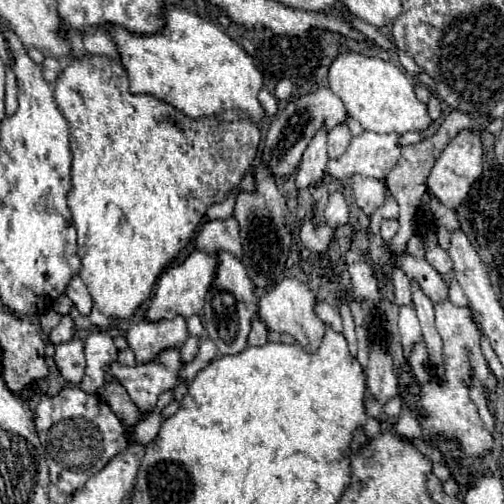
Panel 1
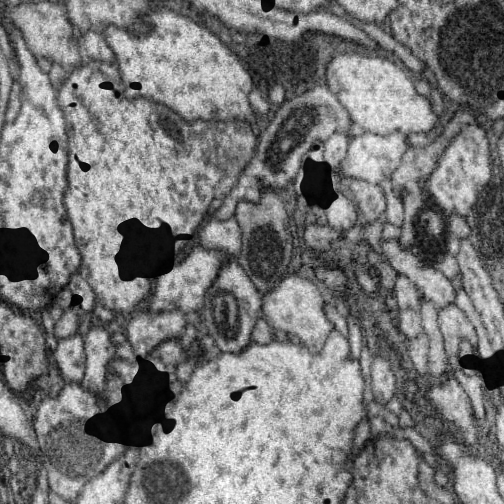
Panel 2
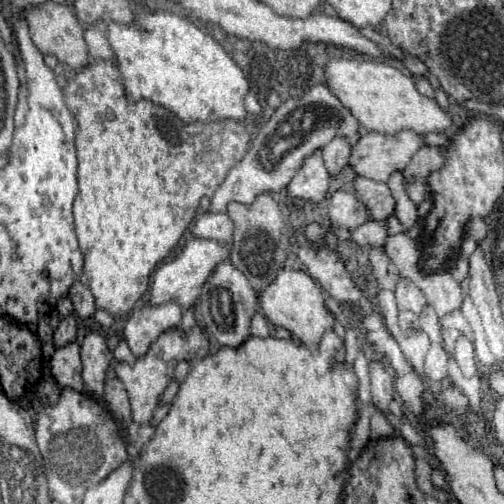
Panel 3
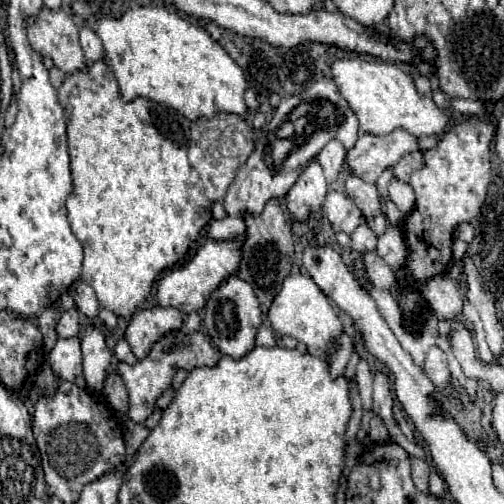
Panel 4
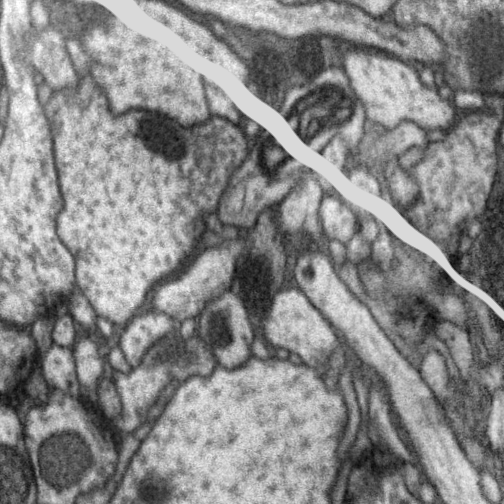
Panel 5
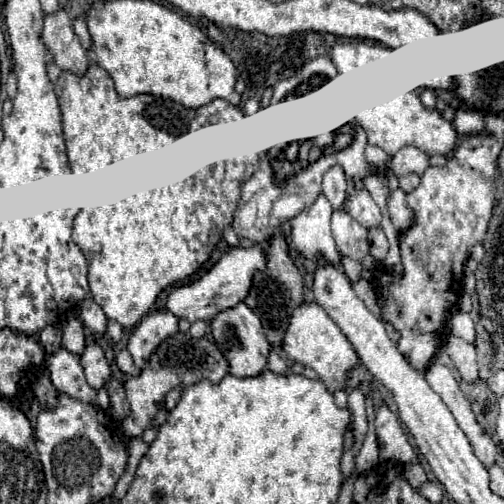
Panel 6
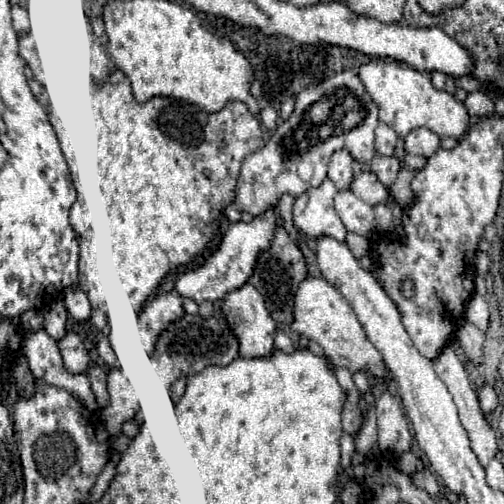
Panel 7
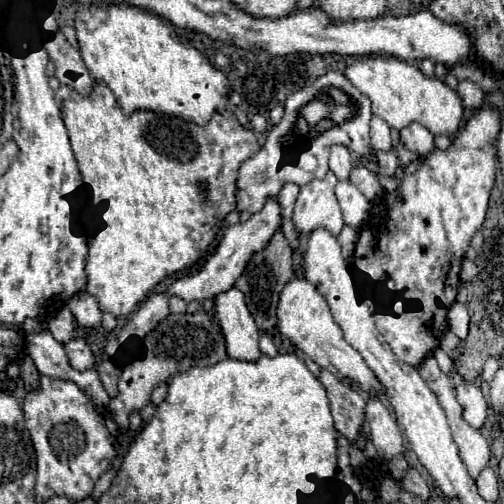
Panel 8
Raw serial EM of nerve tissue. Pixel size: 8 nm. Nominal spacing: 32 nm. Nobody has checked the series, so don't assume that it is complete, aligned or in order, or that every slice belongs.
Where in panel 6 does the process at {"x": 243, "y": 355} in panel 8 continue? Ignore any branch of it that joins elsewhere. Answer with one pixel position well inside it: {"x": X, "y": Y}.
{"x": 238, "y": 332}

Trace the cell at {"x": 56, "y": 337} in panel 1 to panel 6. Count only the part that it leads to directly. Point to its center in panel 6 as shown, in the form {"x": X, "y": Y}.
{"x": 74, "y": 331}

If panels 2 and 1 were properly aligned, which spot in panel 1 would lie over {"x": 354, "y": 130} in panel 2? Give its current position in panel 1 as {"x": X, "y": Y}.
{"x": 354, "y": 128}

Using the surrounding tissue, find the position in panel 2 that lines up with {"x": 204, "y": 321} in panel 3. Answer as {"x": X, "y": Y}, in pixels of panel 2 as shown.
{"x": 206, "y": 330}

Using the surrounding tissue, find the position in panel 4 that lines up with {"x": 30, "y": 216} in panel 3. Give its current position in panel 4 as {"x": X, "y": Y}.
{"x": 20, "y": 208}

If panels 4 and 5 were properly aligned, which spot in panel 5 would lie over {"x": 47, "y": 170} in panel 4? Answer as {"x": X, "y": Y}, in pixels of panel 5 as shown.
{"x": 35, "y": 186}

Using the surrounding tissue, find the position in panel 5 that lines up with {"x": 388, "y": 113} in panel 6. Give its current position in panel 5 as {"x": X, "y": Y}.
{"x": 388, "y": 87}

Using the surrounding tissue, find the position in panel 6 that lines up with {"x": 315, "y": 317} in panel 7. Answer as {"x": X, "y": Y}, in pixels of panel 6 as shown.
{"x": 310, "y": 346}

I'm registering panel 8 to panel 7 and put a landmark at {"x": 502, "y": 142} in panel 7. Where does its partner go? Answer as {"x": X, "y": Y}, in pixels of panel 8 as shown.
{"x": 493, "y": 139}

